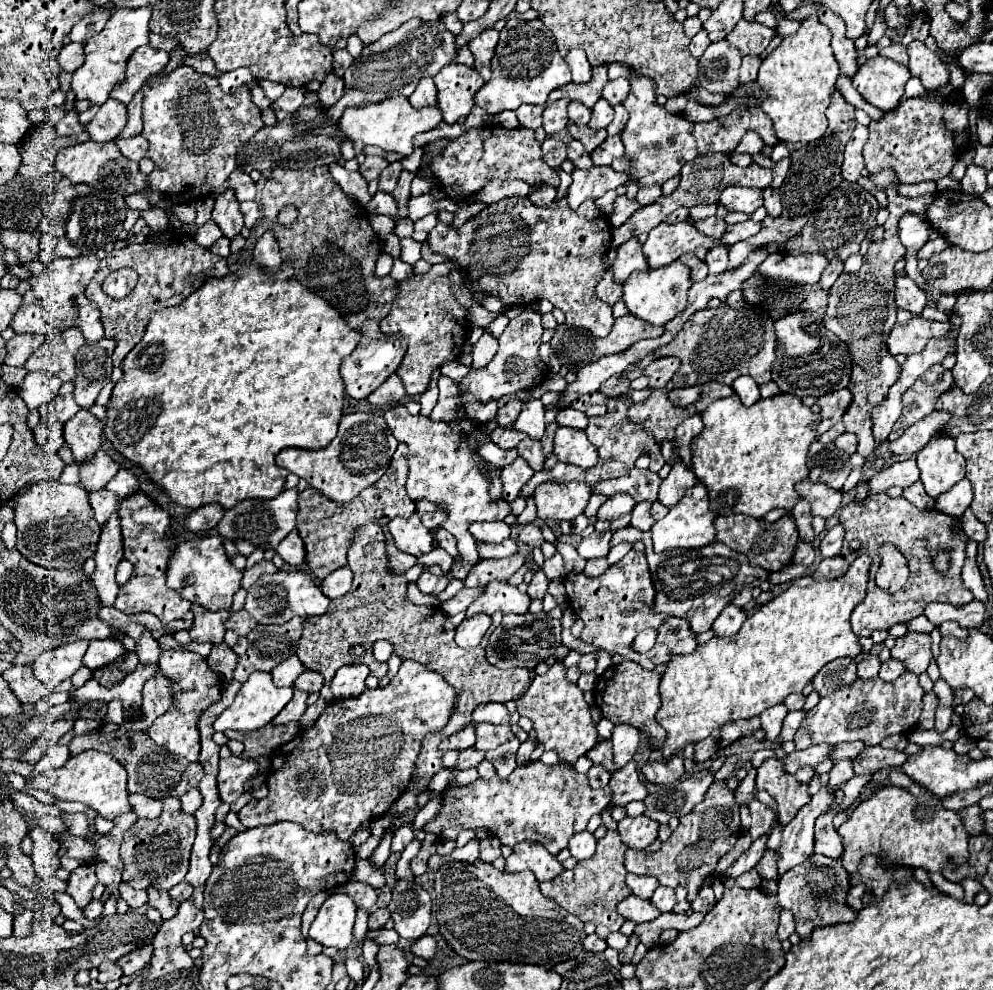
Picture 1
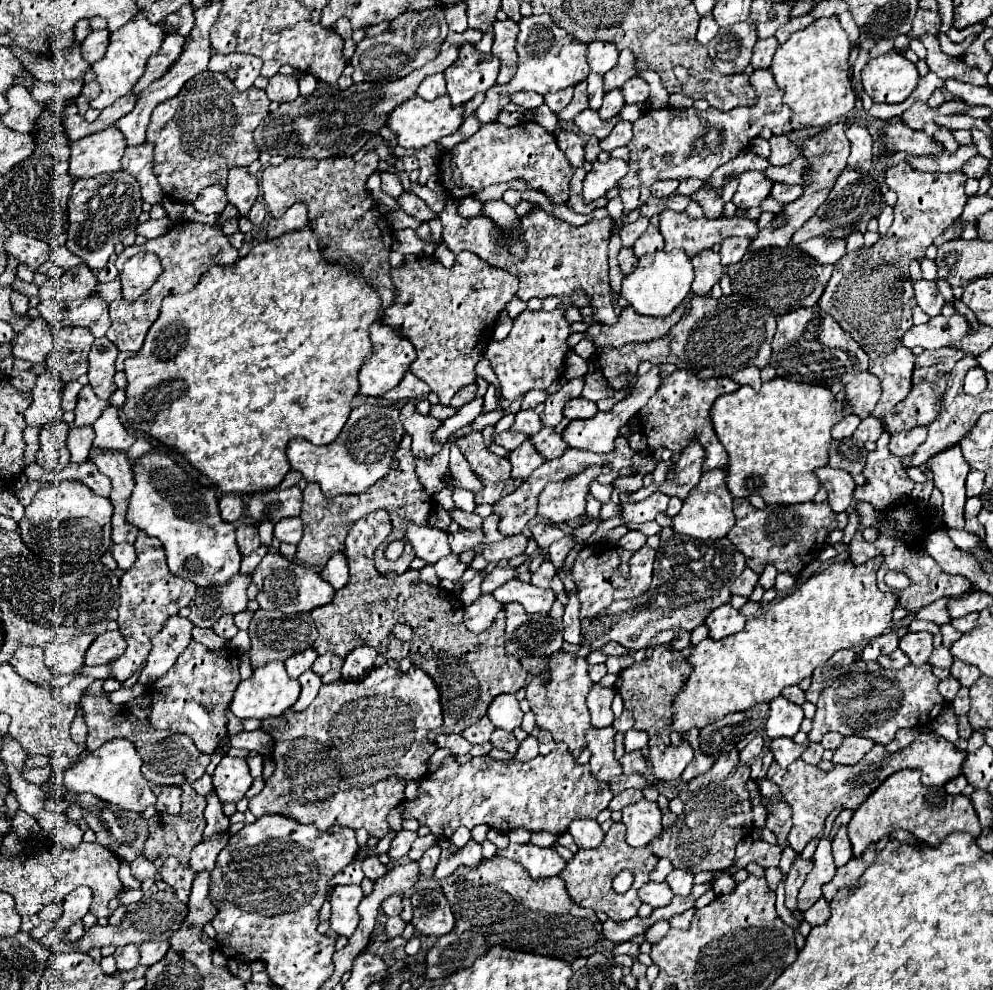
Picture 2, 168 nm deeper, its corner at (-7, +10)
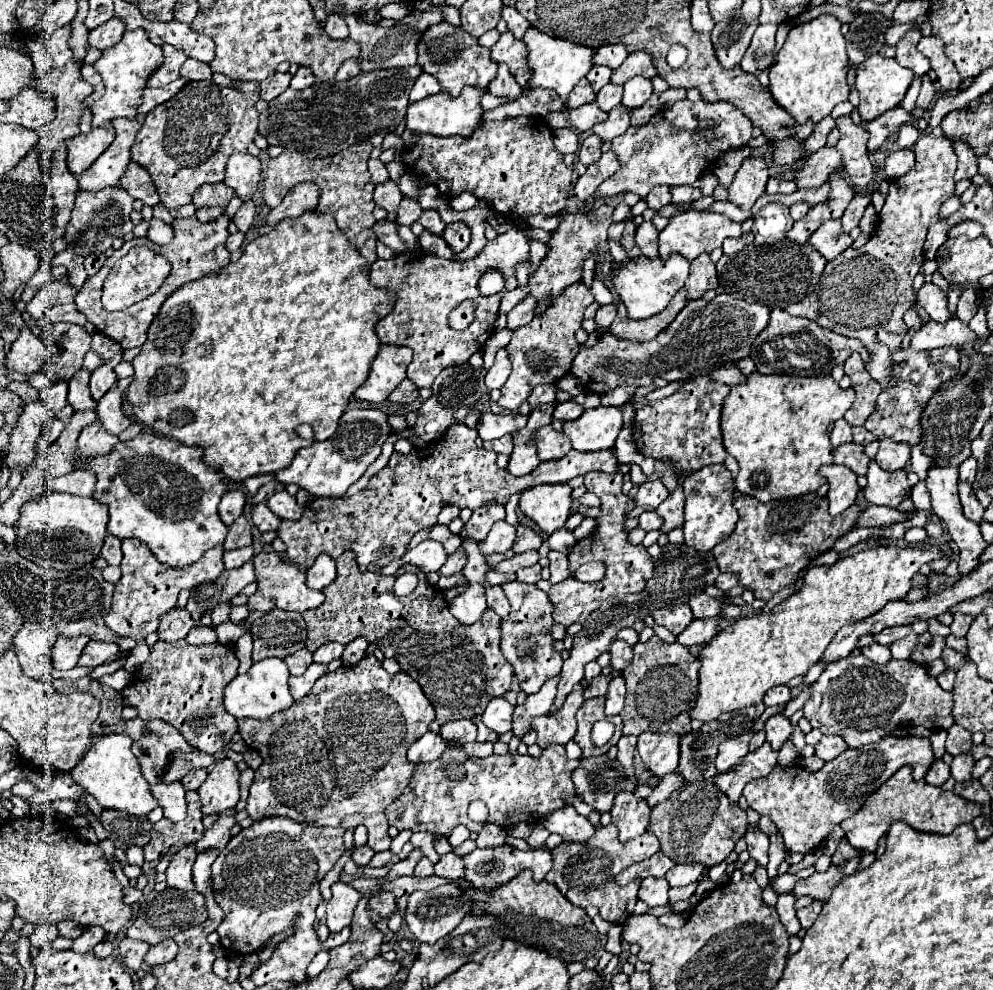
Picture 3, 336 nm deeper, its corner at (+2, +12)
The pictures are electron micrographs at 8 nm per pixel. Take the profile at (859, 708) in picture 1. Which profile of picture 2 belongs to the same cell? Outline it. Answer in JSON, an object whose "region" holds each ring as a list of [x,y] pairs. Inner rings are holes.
{"region":[[[858,659],[858,663],[850,667],[846,679],[834,681],[820,693],[808,741],[820,741],[822,735],[836,731],[846,737],[860,735],[886,745],[894,739],[900,727],[920,727],[936,719],[946,707],[946,701],[936,689],[938,683],[940,679],[932,675],[930,665],[906,665],[904,669],[890,671],[876,661],[866,663]]]}

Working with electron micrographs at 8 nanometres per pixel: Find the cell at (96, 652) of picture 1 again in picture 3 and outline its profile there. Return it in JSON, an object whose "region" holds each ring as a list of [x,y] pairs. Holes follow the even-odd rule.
{"region":[[[89,641],[89,645],[83,649],[79,657],[79,665],[83,667],[97,667],[105,661],[111,661],[119,655],[117,643],[101,643],[101,641]]]}

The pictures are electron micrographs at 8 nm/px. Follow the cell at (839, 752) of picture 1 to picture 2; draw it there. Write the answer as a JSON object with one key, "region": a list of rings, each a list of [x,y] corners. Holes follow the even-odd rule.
{"region":[[[826,733],[824,737],[822,737],[822,745],[824,745],[824,749],[830,749],[830,751],[836,751],[836,747],[840,747],[840,743],[844,741],[844,735],[840,735],[840,733]]]}

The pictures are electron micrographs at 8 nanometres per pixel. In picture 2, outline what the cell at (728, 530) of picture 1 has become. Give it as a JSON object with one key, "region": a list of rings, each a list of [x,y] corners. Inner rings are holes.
{"region":[[[734,499],[734,515],[736,515],[736,525],[730,529],[728,539],[746,555],[746,565],[756,571],[762,573],[766,563],[772,563],[778,571],[790,571],[790,573],[800,573],[810,561],[814,561],[822,547],[824,547],[824,539],[832,529],[844,529],[846,527],[846,519],[848,513],[834,513],[828,505],[828,501],[824,503],[798,503],[798,505],[766,505],[764,509],[756,509],[748,499]]]}

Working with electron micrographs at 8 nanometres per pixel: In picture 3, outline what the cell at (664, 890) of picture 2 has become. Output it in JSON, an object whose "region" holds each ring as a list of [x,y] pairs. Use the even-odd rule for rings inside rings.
{"region":[[[649,877],[641,881],[639,887],[639,899],[645,901],[649,907],[657,907],[657,905],[667,905],[669,903],[669,883],[667,879],[657,879],[657,877]]]}

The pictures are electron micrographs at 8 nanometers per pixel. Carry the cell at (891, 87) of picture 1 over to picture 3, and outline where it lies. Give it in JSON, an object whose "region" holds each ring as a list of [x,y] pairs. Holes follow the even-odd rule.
{"region":[[[873,55],[873,57],[869,57],[869,61],[863,61],[857,67],[857,79],[855,79],[855,87],[857,87],[859,99],[861,99],[861,103],[857,107],[859,117],[863,121],[873,121],[879,115],[883,115],[885,111],[897,107],[903,101],[913,77],[915,75],[909,73],[909,69],[901,67],[895,59],[887,59],[883,55]]]}

